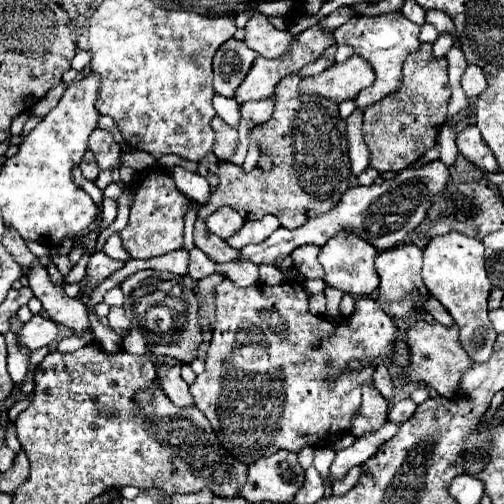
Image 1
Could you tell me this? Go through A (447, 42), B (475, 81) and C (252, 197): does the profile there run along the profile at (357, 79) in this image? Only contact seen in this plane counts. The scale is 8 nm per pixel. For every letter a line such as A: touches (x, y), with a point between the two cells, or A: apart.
A: apart
B: apart
C: touches (316, 93)

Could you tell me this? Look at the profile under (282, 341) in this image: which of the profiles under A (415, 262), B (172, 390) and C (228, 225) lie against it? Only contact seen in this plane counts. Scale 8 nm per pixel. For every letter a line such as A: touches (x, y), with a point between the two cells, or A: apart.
A: touches (382, 309)
B: touches (191, 395)
C: apart

